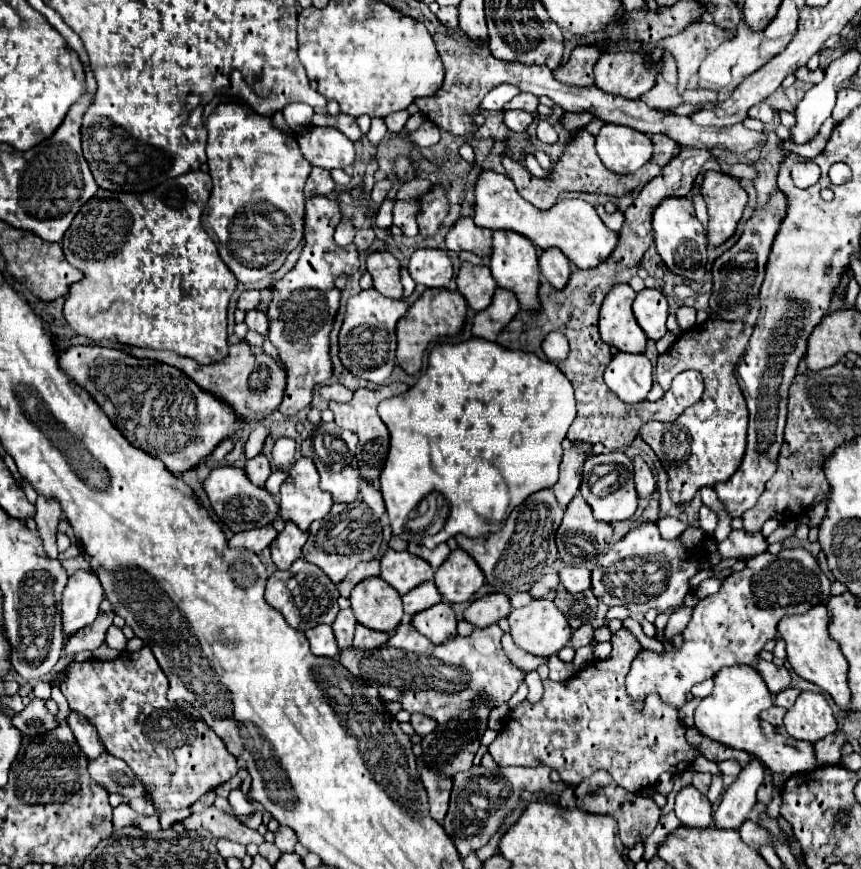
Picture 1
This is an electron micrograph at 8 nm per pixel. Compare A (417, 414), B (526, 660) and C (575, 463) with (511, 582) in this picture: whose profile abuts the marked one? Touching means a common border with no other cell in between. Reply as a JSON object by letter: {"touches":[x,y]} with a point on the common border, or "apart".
{"A":{"touches":[506,518]},"B":"apart","C":{"touches":[557,499]}}

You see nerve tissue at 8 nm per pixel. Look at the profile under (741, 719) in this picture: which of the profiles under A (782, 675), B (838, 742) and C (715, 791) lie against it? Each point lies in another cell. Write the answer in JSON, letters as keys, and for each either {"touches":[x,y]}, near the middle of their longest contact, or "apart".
{"A":{"touches":[763,680]},"B":{"touches":[815,755]},"C":"apart"}

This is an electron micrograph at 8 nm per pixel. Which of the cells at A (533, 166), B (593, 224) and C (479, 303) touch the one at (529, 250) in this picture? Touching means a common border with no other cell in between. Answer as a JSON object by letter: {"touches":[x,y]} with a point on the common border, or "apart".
{"A":"apart","B":{"touches":[520,233]},"C":{"touches":[491,274]}}

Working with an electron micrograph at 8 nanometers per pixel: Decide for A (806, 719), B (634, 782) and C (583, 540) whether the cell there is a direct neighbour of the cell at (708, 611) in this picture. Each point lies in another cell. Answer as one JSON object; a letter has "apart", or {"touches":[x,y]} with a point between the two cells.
{"A":"apart","B":{"touches":[648,694]},"C":"apart"}

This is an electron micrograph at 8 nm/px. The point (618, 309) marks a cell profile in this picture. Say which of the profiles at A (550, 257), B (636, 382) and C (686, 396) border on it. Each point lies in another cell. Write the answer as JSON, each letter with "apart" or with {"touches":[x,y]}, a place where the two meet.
{"A":"apart","B":{"touches":[630,352]},"C":{"touches":[599,313]}}

